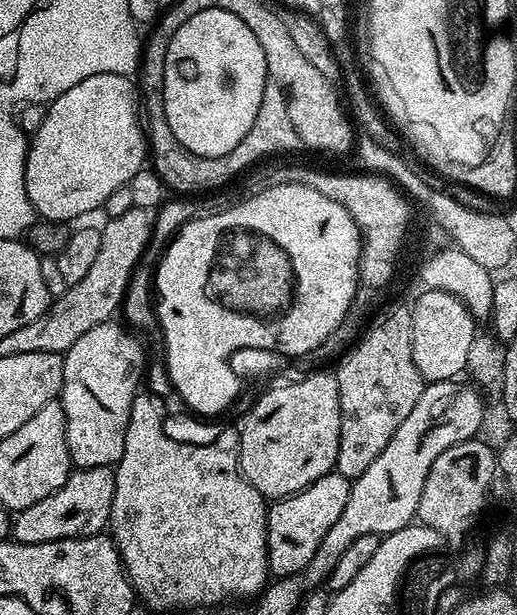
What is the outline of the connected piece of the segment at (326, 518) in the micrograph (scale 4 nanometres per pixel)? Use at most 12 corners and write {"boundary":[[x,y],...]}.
{"boundary":[[333,471],[269,504],[268,572],[294,575],[352,481]]}

